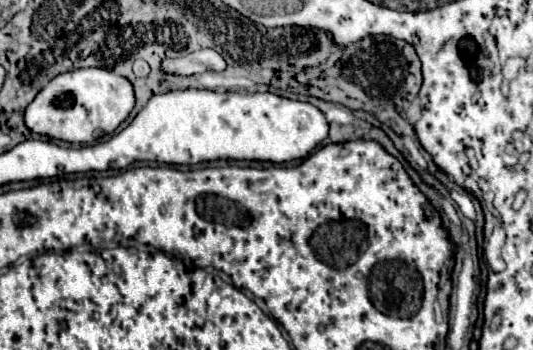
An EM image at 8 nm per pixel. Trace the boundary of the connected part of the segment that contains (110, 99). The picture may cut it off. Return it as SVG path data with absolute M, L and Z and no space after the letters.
M81 68L59 74L53 82L47 82L45 90L25 108L25 126L31 132L75 142L91 144L97 140L97 132L113 132L133 110L135 96L127 78L121 78L105 68Z

